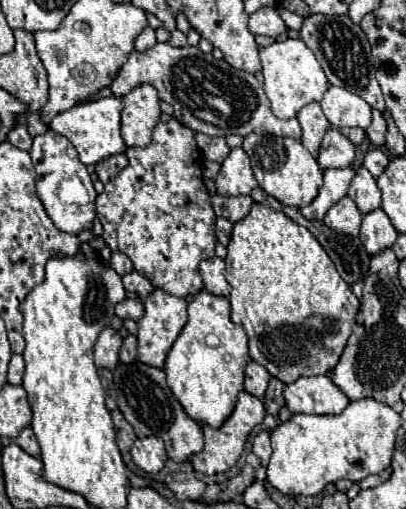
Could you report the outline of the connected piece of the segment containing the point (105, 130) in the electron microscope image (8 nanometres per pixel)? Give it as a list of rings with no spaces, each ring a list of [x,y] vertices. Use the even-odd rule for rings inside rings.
[[[101,97],[97,101],[83,103],[83,105],[77,105],[77,107],[71,107],[67,111],[57,113],[49,127],[73,143],[73,147],[79,153],[81,163],[97,165],[111,155],[125,153],[125,149],[127,149],[127,145],[121,137],[121,131],[119,131],[121,109],[123,109],[123,103],[119,97]]]

